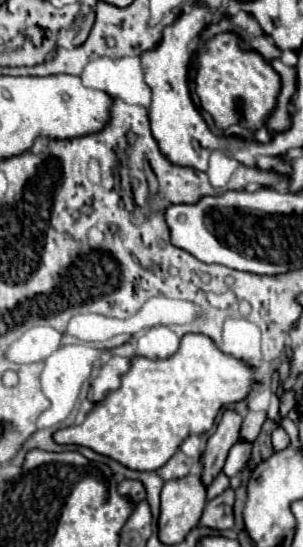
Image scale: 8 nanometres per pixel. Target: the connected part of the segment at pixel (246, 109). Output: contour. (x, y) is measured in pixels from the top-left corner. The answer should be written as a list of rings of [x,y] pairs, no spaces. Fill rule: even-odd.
[[[232,32],[216,34],[206,44],[206,52],[198,54],[198,70],[194,82],[200,96],[200,106],[212,116],[218,130],[240,124],[246,126],[250,132],[256,132],[274,112],[280,90],[280,78],[276,70],[268,64],[268,60],[264,60],[254,50],[240,50],[236,34]]]

